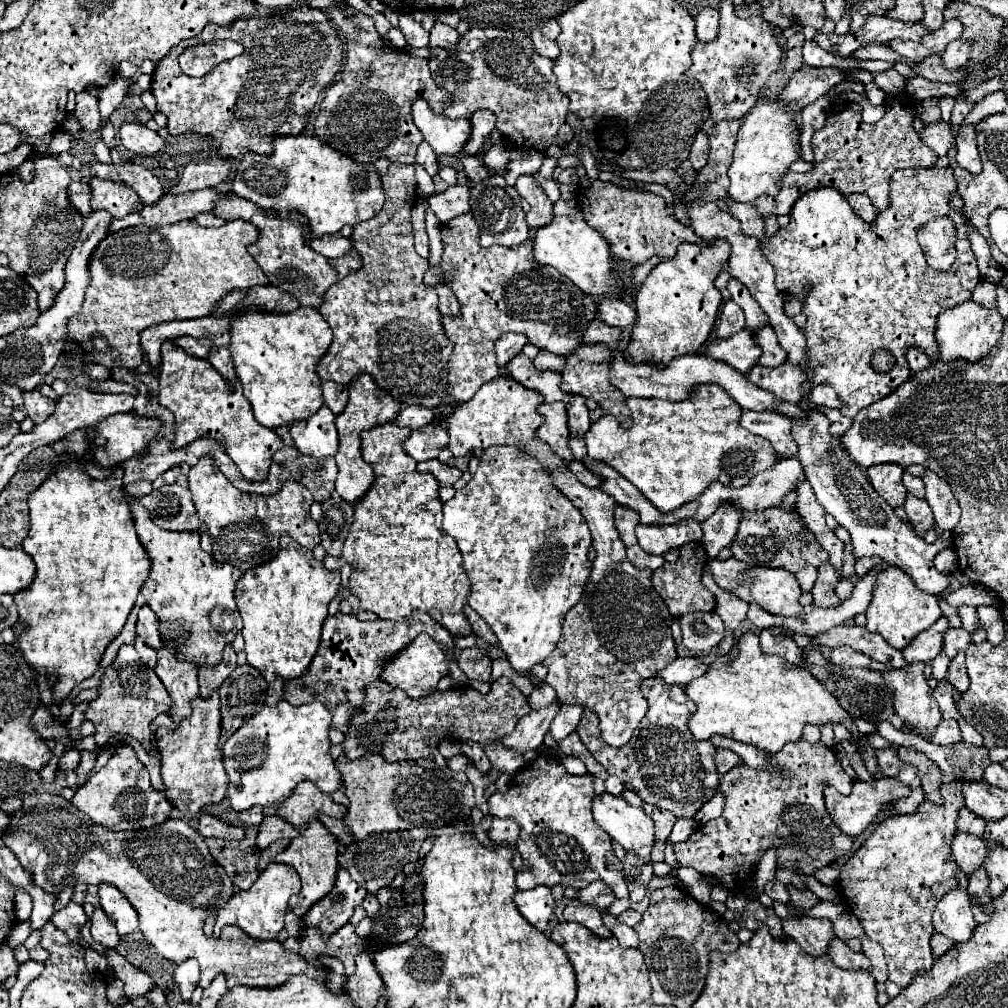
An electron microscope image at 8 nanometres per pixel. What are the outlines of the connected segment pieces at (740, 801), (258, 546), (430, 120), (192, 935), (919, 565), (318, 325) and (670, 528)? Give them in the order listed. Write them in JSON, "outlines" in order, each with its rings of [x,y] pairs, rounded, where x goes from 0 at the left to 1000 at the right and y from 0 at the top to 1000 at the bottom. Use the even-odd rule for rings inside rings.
{"outlines":[[[[793,733],[769,747],[767,757],[779,765],[779,771],[741,759],[727,761],[715,771],[713,781],[717,789],[711,785],[705,795],[697,799],[689,809],[695,820],[682,834],[670,836],[668,840],[676,860],[688,860],[695,868],[709,870],[719,882],[729,884],[733,876],[739,876],[747,868],[755,852],[753,848],[765,840],[771,842],[771,860],[799,868],[807,868],[811,862],[832,854],[846,842],[846,830],[838,828],[818,803],[816,779],[826,779],[836,789],[842,789],[846,779],[846,773],[836,765],[826,743]]],[[[209,453],[197,455],[195,461],[188,465],[188,485],[191,489],[193,505],[199,517],[205,521],[205,529],[211,535],[211,553],[217,559],[227,559],[247,566],[265,559],[277,547],[279,531],[289,531],[303,545],[311,545],[318,539],[316,521],[309,515],[307,503],[313,497],[307,485],[299,479],[285,477],[273,491],[249,491],[233,485],[223,471],[211,461]]],[[[422,98],[410,102],[410,120],[434,154],[457,154],[467,136],[465,118],[443,118],[441,114],[430,112]]],[[[41,787],[29,791],[29,797],[35,797],[35,801],[11,809],[11,820],[9,826],[3,828],[3,834],[17,848],[33,876],[53,888],[76,876],[114,878],[134,900],[138,922],[158,947],[172,955],[189,949],[197,953],[197,979],[205,981],[207,975],[221,965],[225,981],[235,977],[271,981],[297,965],[311,971],[320,969],[330,985],[340,981],[344,973],[342,967],[307,957],[297,945],[283,943],[275,932],[249,932],[237,920],[223,920],[217,932],[201,926],[203,912],[215,906],[231,888],[231,876],[223,862],[209,850],[201,830],[184,814],[166,813],[156,820],[114,826],[94,818],[61,789]]],[[[799,392],[791,402],[803,412],[803,416],[787,418],[787,436],[793,441],[791,453],[799,463],[801,477],[807,483],[811,497],[818,503],[822,511],[830,515],[832,521],[836,521],[844,529],[848,555],[872,551],[878,555],[878,559],[896,564],[914,586],[920,586],[924,590],[934,590],[941,582],[941,574],[926,563],[926,555],[938,543],[945,543],[943,527],[936,527],[936,531],[932,531],[926,541],[920,541],[916,533],[908,531],[906,523],[900,517],[894,517],[888,511],[886,503],[880,501],[878,495],[874,495],[868,489],[868,485],[860,475],[858,465],[846,459],[836,447],[834,436],[822,430],[824,418],[816,410],[809,408],[809,402],[801,402],[801,396],[803,394]]],[[[297,305],[295,309],[283,313],[271,313],[271,311],[261,311],[257,307],[247,307],[235,311],[229,316],[229,342],[227,342],[229,354],[233,360],[235,374],[241,380],[241,390],[249,398],[253,416],[259,422],[267,426],[287,424],[289,420],[301,418],[318,406],[320,402],[318,374],[314,372],[313,364],[318,358],[320,350],[326,346],[328,336],[330,336],[328,324],[318,314],[318,311],[309,305]]],[[[688,515],[674,517],[668,521],[634,521],[634,541],[646,551],[658,551],[666,545],[674,545],[680,539],[693,537],[697,533],[695,521]]]]}

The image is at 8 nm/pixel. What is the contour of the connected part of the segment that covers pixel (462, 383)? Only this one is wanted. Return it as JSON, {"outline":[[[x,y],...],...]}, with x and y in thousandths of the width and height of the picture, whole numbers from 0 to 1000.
{"outline":[[[467,211],[441,221],[438,231],[441,241],[438,267],[457,303],[455,314],[439,314],[441,330],[451,340],[445,356],[445,386],[451,396],[465,398],[479,380],[495,374],[491,338],[503,328],[525,332],[531,344],[551,352],[566,352],[578,340],[578,328],[592,316],[592,301],[553,267],[535,263],[529,257],[527,237],[507,247],[493,243],[479,247]]]}

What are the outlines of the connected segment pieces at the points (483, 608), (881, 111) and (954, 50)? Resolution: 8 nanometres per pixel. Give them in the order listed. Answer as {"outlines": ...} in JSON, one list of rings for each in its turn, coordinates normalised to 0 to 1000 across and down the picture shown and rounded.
{"outlines":[[[[485,443],[477,457],[475,457],[475,465],[471,467],[469,475],[451,489],[451,493],[447,497],[443,497],[439,501],[439,525],[453,537],[457,549],[459,549],[459,563],[467,574],[467,590],[465,590],[465,600],[469,602],[469,606],[479,612],[483,616],[483,620],[489,624],[489,628],[495,634],[497,644],[501,646],[507,662],[511,668],[515,670],[525,670],[525,666],[529,664],[529,660],[537,658],[541,652],[547,650],[547,646],[553,642],[555,630],[557,630],[557,620],[561,614],[561,608],[576,594],[576,588],[584,576],[586,570],[586,557],[582,553],[584,543],[586,543],[586,527],[576,511],[576,507],[564,497],[564,493],[561,493],[549,479],[547,469],[543,463],[539,463],[537,459],[533,459],[533,455],[521,451],[517,445],[513,443]]],[[[860,98],[860,102],[858,104],[854,104],[856,106],[856,120],[858,122],[868,122],[868,120],[872,120],[876,114],[878,114],[878,106],[874,104],[874,106],[866,106],[864,102],[862,102],[862,98]]],[[[949,39],[939,45],[939,49],[934,55],[936,64],[939,68],[953,68],[963,59],[963,43],[957,39]]]]}

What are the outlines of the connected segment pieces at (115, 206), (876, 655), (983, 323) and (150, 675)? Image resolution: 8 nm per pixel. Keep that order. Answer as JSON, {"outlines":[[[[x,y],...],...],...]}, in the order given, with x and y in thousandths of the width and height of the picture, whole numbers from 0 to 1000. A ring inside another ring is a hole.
{"outlines":[[[[92,176],[90,186],[92,186],[92,195],[90,195],[92,209],[104,207],[114,217],[122,217],[124,213],[128,213],[128,209],[140,209],[142,205],[140,197],[136,197],[136,191],[128,189],[128,186],[124,186],[122,182]]],[[[838,620],[828,622],[826,626],[820,626],[814,632],[809,632],[807,636],[814,638],[818,642],[842,640],[848,646],[854,646],[860,652],[874,656],[886,664],[900,662],[900,656],[896,654],[892,644],[886,644],[882,638],[878,638],[878,634],[874,634],[874,630],[862,628],[858,622],[838,622]]],[[[959,299],[959,301],[953,301],[951,305],[934,309],[932,318],[930,318],[930,328],[928,328],[928,336],[932,340],[930,356],[936,360],[947,360],[947,358],[967,360],[967,358],[971,358],[973,354],[981,352],[983,344],[987,344],[989,336],[993,334],[995,322],[997,322],[997,318],[989,311],[989,307],[973,305],[967,299]]],[[[120,640],[116,648],[116,664],[104,668],[98,682],[98,691],[88,697],[84,711],[94,719],[94,735],[98,741],[102,741],[112,729],[130,729],[140,739],[148,741],[148,719],[158,707],[168,707],[168,701],[170,691],[156,674],[154,666],[140,658],[140,652],[132,640]]]]}

